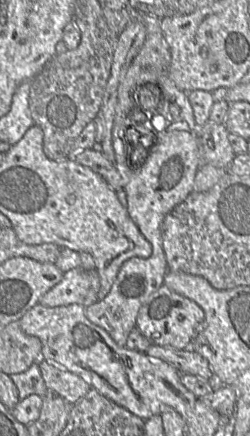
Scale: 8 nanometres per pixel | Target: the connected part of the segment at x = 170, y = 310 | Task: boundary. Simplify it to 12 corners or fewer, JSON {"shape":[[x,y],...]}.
{"shape":[[163,283],[135,327],[152,344],[184,349],[203,319]]}

